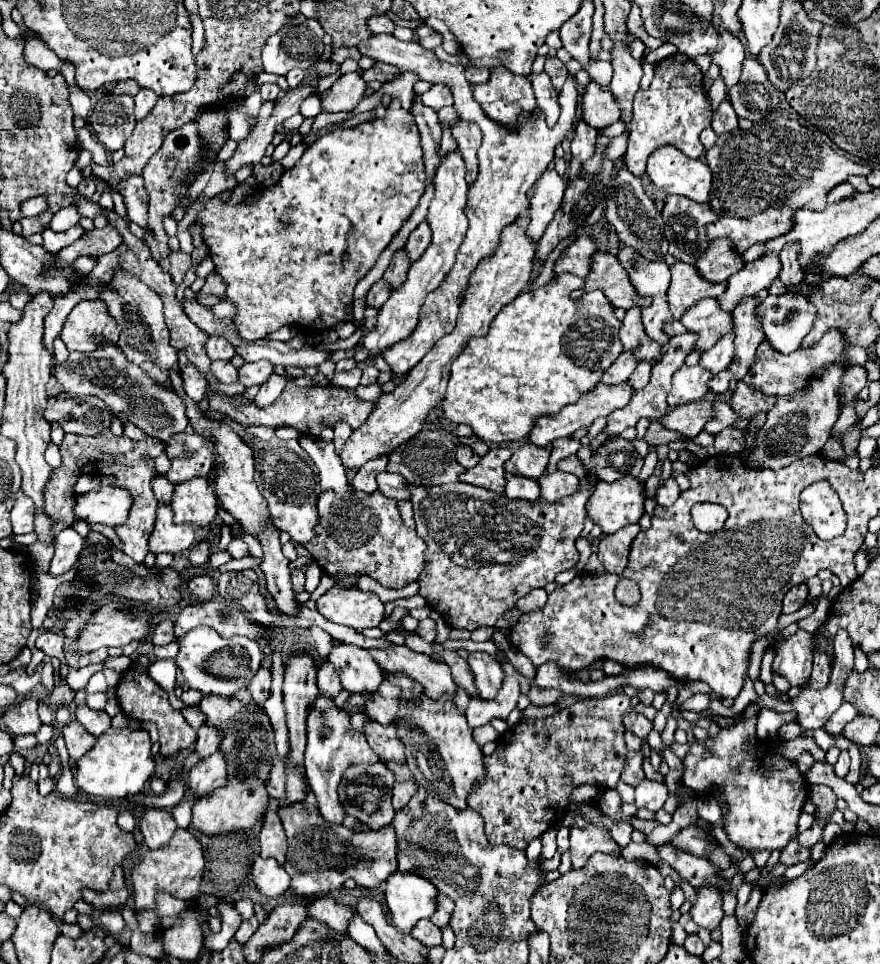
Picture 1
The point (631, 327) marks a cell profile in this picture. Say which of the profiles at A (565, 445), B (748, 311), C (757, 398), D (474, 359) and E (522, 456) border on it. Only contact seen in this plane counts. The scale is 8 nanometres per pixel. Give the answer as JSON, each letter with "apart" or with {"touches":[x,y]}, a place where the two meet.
{"A":"apart","B":"apart","C":"apart","D":{"touches":[618,336]},"E":"apart"}

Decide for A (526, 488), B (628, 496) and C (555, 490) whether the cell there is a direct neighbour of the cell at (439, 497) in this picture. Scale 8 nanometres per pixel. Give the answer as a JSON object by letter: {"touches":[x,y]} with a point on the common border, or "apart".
{"A":{"touches":[521,499]},"B":{"touches":[589,498]},"C":{"touches":[564,497]}}

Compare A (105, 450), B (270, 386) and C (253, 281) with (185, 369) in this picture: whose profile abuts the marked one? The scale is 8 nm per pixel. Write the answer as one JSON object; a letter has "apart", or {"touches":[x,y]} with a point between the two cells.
{"A":"apart","B":"apart","C":"apart"}

